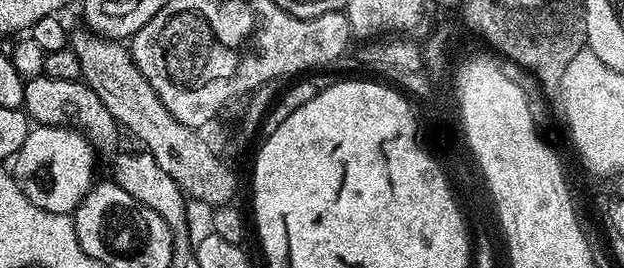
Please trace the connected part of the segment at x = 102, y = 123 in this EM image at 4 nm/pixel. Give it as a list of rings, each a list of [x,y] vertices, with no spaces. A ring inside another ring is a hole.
[[[43,74],[27,78],[22,107],[35,124],[43,127],[72,127],[91,141],[114,139],[120,132],[120,124],[112,117],[112,113],[108,113],[108,105],[104,105],[104,101],[100,101],[100,97],[96,97],[93,89],[82,79],[56,81]]]

